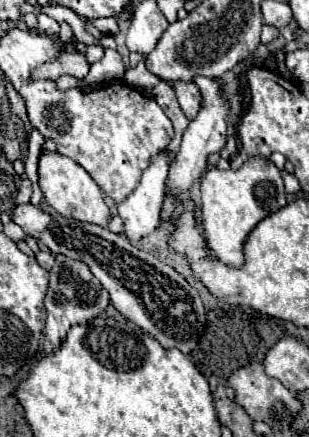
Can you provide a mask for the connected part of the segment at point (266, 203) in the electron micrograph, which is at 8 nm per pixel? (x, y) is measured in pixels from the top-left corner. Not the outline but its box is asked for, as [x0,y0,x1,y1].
[201,159,287,267]

